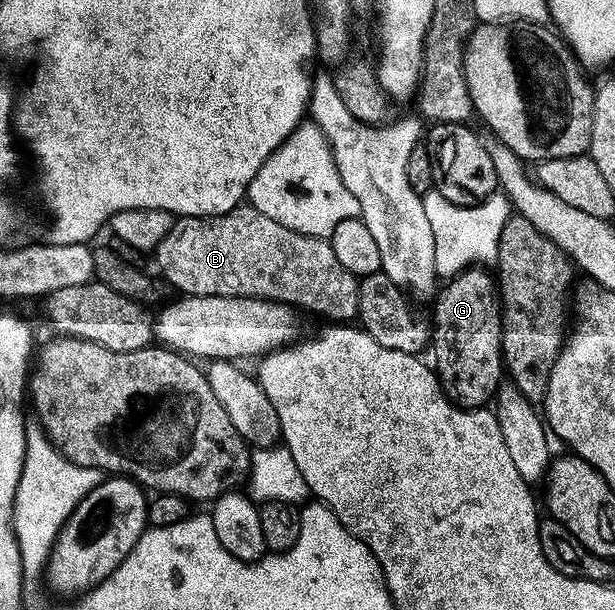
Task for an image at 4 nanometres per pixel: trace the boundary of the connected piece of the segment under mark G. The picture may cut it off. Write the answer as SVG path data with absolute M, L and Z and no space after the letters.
M472 265L465 271L459 272L457 275L452 275L446 280L447 283L438 288L437 294L434 296L435 301L435 323L433 319L433 330L431 338L429 340L430 346L435 347L435 363L433 362L433 370L439 380L439 386L443 388L443 392L446 393L447 398L452 400L457 407L464 409L483 409L488 406L496 398L497 392L501 387L499 378L504 378L505 375L505 364L503 361L503 309L501 306L501 300L499 298L499 289L497 286L497 279L494 274L491 275L490 270L484 269L479 265Z

